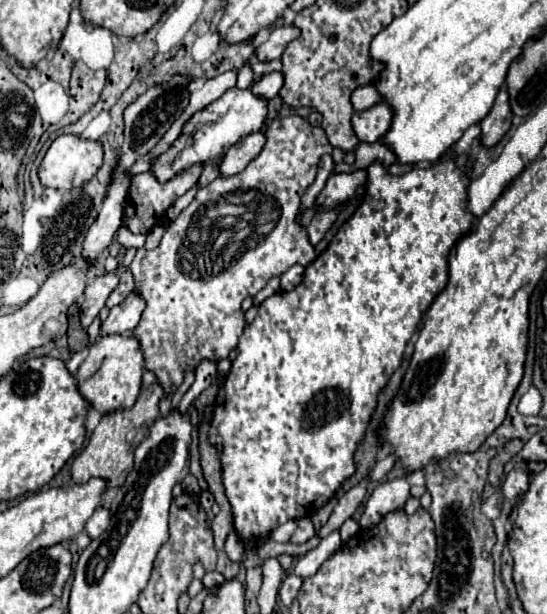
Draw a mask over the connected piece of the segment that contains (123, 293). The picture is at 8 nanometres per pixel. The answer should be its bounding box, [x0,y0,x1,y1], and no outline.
[106,248,136,308]

